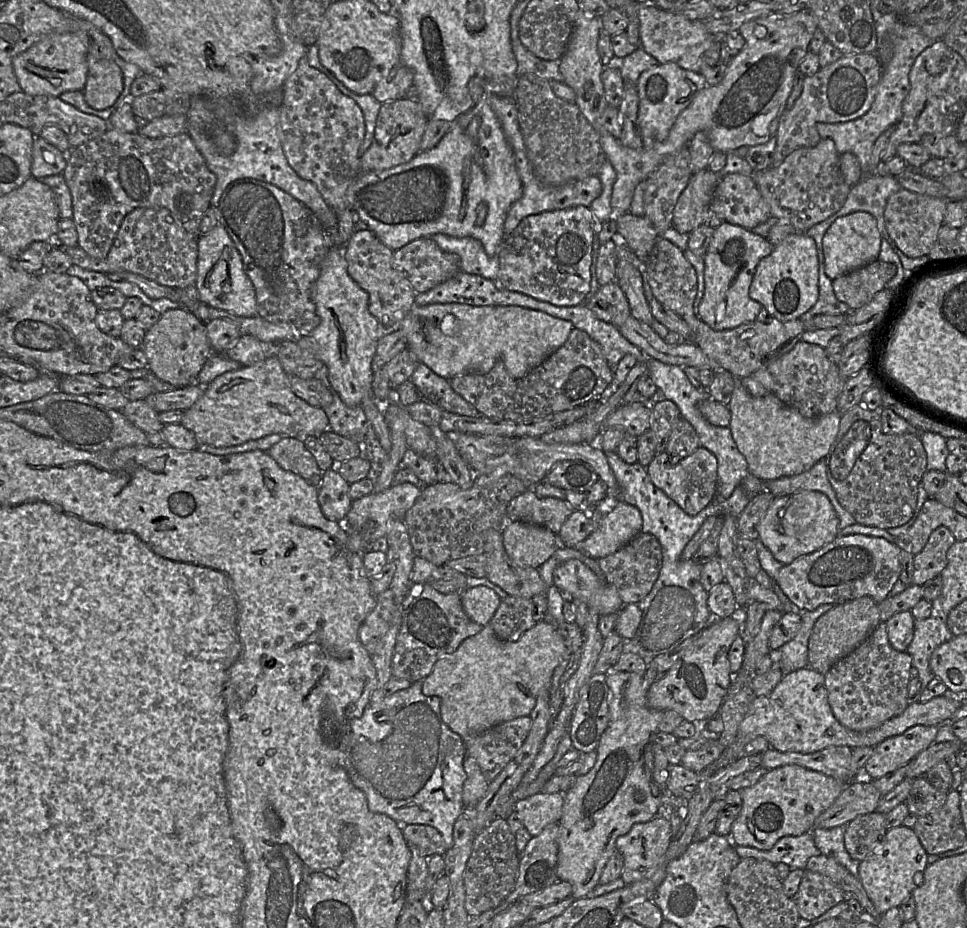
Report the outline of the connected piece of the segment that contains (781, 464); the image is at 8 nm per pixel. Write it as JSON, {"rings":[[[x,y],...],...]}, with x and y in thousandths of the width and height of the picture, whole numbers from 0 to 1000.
{"rings":[[[760,406],[759,419],[752,436],[756,446],[754,461],[763,485],[770,492],[776,511],[788,518],[796,518],[812,513],[828,511],[851,495],[861,478],[869,457],[870,447],[866,442],[848,450],[835,450],[825,442],[813,436],[800,425],[779,428]]]}

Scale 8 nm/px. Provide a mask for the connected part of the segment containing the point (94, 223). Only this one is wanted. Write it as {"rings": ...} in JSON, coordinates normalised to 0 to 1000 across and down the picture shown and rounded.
{"rings":[[[112,139],[105,145],[73,161],[64,186],[74,212],[75,238],[81,252],[81,265],[92,276],[110,279],[128,234],[141,224],[172,224],[189,246],[207,254],[207,241],[224,196],[209,166],[194,142],[181,147],[154,149],[143,142]]]}

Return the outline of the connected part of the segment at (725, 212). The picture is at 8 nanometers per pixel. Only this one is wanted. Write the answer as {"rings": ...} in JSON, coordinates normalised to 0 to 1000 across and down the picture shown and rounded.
{"rings":[[[765,186],[745,191],[734,226],[748,239],[777,248],[798,234],[795,220],[777,190]]]}

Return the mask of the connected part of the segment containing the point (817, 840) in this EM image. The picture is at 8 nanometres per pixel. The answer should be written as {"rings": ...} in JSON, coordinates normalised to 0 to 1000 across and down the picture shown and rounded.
{"rings":[[[876,888],[857,893],[844,892],[841,894],[842,908],[850,921],[862,925],[881,943],[887,945],[889,929],[881,926],[874,914],[875,893]]]}

